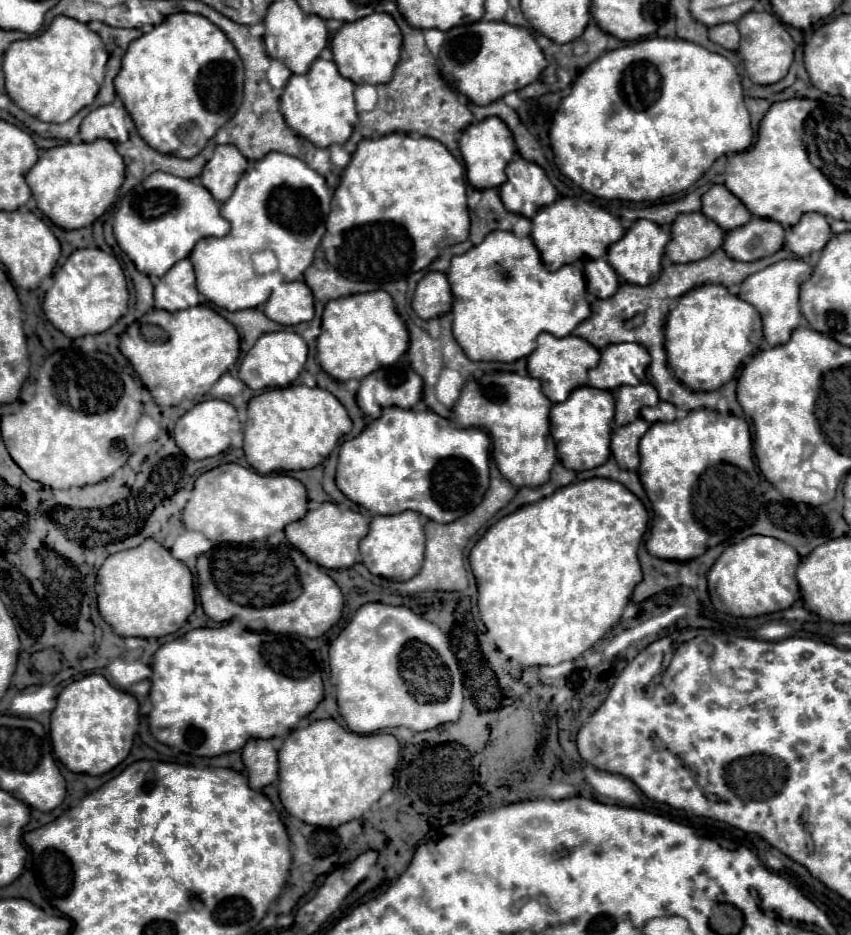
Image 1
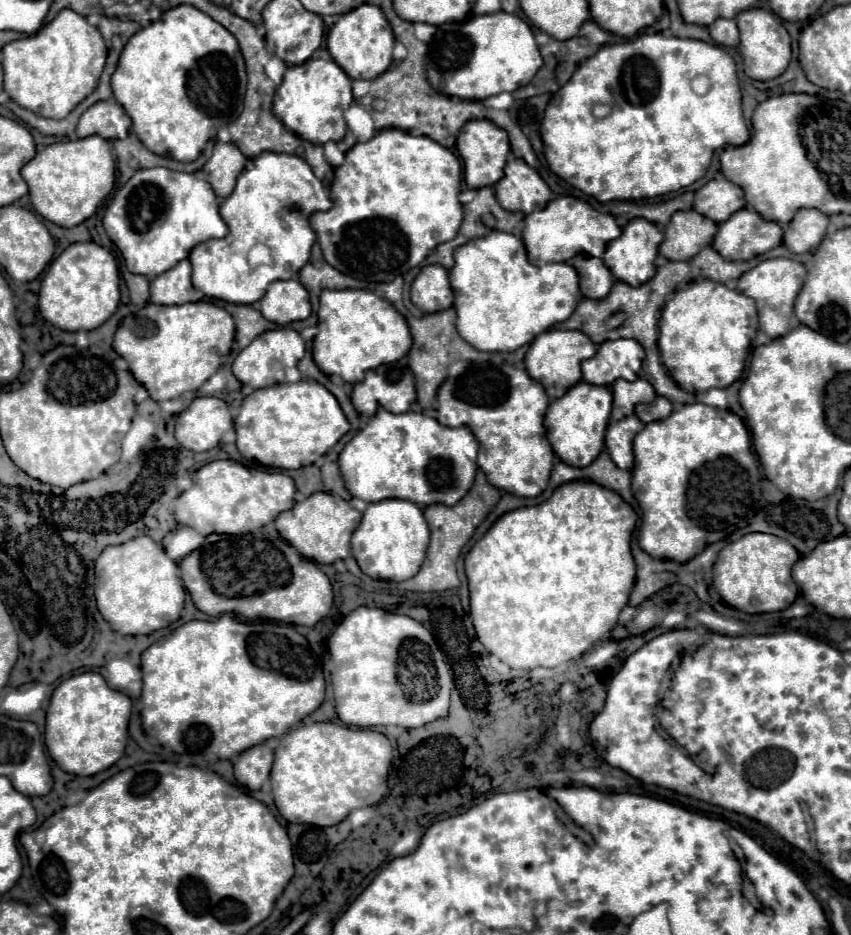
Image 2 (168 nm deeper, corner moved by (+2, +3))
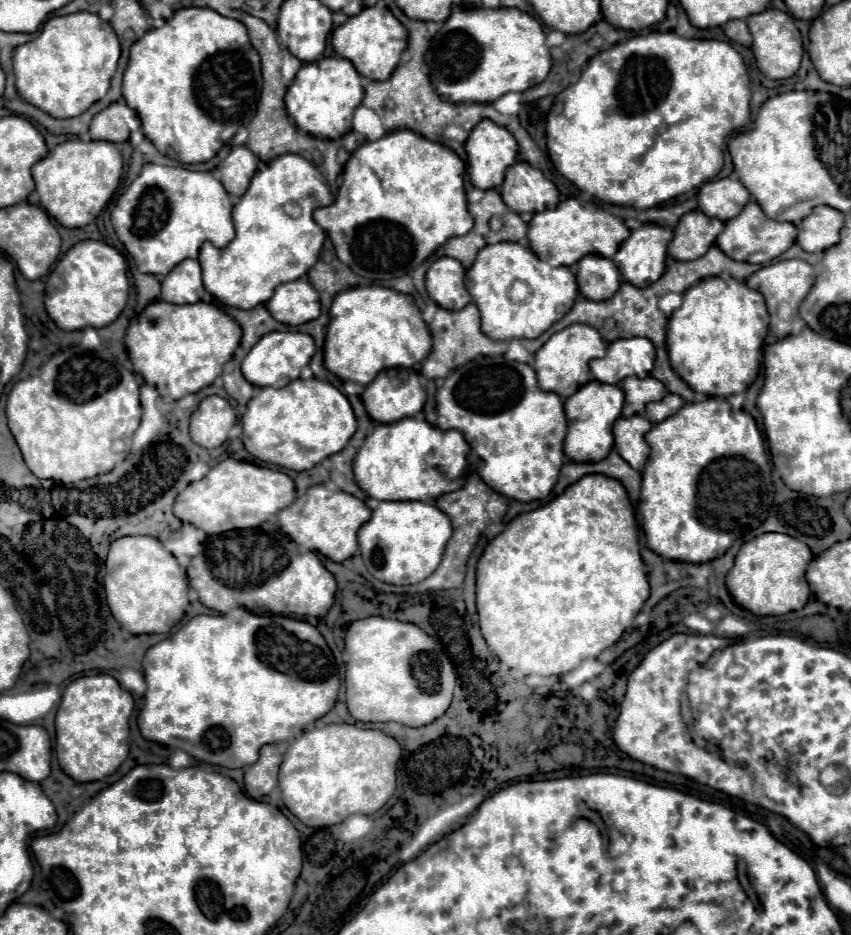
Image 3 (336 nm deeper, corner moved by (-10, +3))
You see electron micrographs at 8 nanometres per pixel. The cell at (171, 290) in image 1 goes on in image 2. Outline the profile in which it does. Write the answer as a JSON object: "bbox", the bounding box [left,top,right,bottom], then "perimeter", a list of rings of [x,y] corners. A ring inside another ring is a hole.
{"bbox":[151,261,203,305],"perimeter":[[[179,261],[169,271],[151,281],[151,303],[157,305],[183,305],[201,301],[203,293],[191,285],[191,263]]]}

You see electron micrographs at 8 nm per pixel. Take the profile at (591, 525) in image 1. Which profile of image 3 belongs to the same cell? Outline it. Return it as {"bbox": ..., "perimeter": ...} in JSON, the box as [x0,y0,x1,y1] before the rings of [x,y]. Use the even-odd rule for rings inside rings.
{"bbox":[477,475,649,677],"perimeter":[[[585,475],[577,483],[569,485],[559,497],[555,497],[547,505],[537,507],[529,513],[517,515],[493,541],[489,541],[489,545],[483,549],[483,555],[477,561],[477,615],[479,615],[481,635],[499,661],[503,661],[507,667],[517,669],[525,675],[529,673],[535,673],[541,677],[563,675],[575,669],[585,659],[597,659],[601,651],[609,649],[623,635],[623,631],[633,623],[635,615],[641,611],[647,599],[649,599],[649,581],[647,581],[645,565],[639,553],[633,505],[621,481],[611,479],[607,475]]]}

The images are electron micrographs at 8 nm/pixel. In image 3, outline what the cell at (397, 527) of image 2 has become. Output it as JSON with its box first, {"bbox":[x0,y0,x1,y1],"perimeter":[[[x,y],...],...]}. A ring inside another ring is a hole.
{"bbox":[357,501,451,585],"perimeter":[[[381,501],[357,537],[363,563],[375,579],[389,585],[413,585],[439,567],[451,537],[451,521],[427,501]]]}

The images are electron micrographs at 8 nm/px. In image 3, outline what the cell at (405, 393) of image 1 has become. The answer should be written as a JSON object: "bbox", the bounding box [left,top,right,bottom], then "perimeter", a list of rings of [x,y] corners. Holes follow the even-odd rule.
{"bbox":[363,369,425,423],"perimeter":[[[387,369],[381,371],[363,391],[363,405],[369,417],[377,423],[393,423],[405,417],[413,417],[423,409],[425,389],[419,381],[419,373],[415,369]]]}

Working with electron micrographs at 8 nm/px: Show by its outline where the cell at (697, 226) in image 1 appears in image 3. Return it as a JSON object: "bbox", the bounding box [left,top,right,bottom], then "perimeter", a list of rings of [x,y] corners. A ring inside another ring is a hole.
{"bbox":[669,209,723,261],"perimeter":[[[699,209],[689,211],[679,219],[675,227],[675,237],[669,243],[669,255],[679,261],[699,259],[715,243],[721,229],[723,221],[707,217]]]}

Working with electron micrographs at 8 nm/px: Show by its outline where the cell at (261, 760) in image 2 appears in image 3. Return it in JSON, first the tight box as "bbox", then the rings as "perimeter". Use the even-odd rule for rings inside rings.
{"bbox":[245,745,281,799],"perimeter":[[[265,745],[259,753],[257,763],[245,767],[245,791],[249,797],[259,799],[277,785],[277,773],[281,765],[281,753],[277,745]]]}

